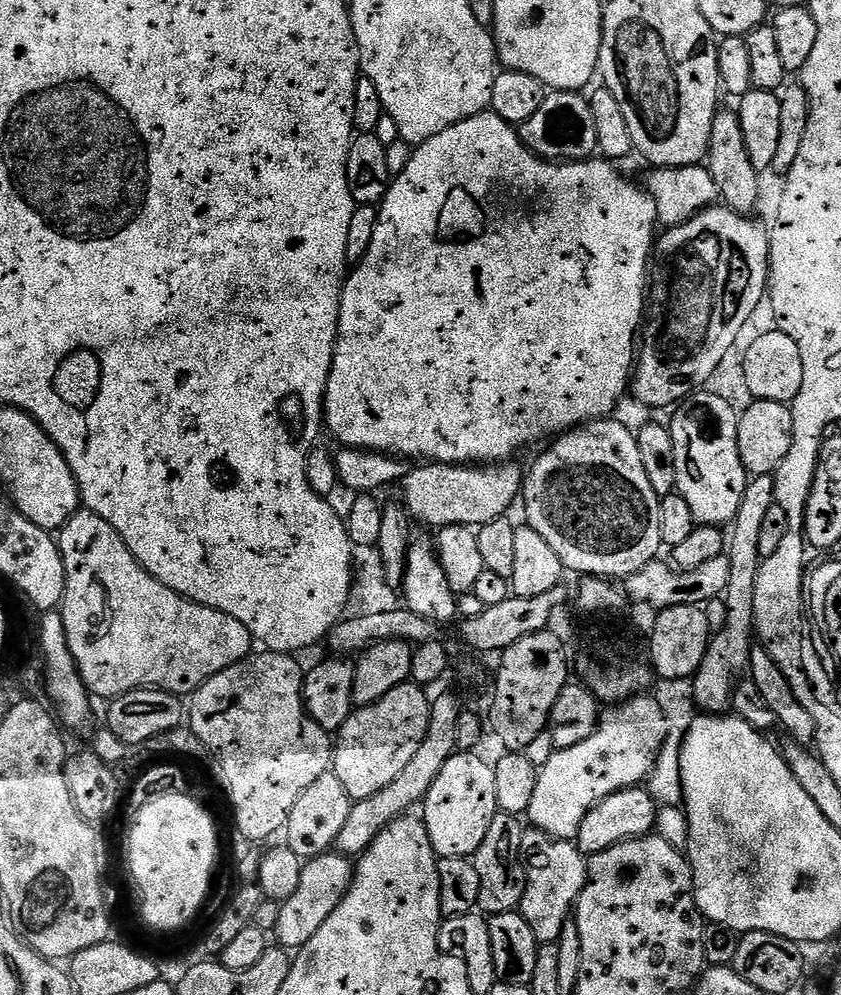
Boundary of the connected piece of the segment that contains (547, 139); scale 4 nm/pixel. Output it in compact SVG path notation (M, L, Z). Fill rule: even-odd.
M549 91L542 106L538 106L538 114L519 125L518 131L525 146L544 160L567 162L595 157L598 152L598 130L594 126L594 114L588 101L589 97L580 92Z

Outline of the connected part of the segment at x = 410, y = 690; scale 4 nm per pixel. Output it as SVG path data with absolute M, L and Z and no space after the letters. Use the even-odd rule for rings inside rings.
M416 682L394 686L378 702L359 705L340 728L334 740L330 770L353 802L386 790L414 758L418 746L422 746L430 726L432 700L419 687L423 688Z

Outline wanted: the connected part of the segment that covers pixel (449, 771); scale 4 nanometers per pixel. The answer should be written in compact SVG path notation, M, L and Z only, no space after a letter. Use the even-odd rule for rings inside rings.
M457 751L446 762L446 766L438 770L438 778L434 778L422 801L423 808L422 819L426 834L437 857L475 857L498 811L494 798L494 768L478 762L471 752Z

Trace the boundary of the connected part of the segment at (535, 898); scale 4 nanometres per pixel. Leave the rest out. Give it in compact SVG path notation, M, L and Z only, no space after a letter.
M525 831L520 847L524 896L518 909L530 924L537 944L555 944L563 924L576 907L576 899L588 880L588 860L570 840L556 840L544 832Z

